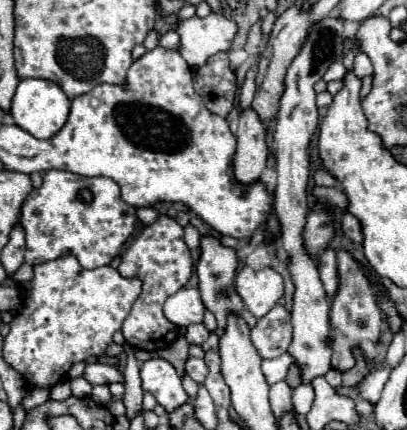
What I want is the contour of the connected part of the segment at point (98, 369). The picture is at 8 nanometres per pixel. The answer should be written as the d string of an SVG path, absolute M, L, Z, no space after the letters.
M89 363L85 367L83 377L91 385L109 385L113 381L123 381L123 375L121 375L119 369L115 369L111 365L103 365L103 363Z

